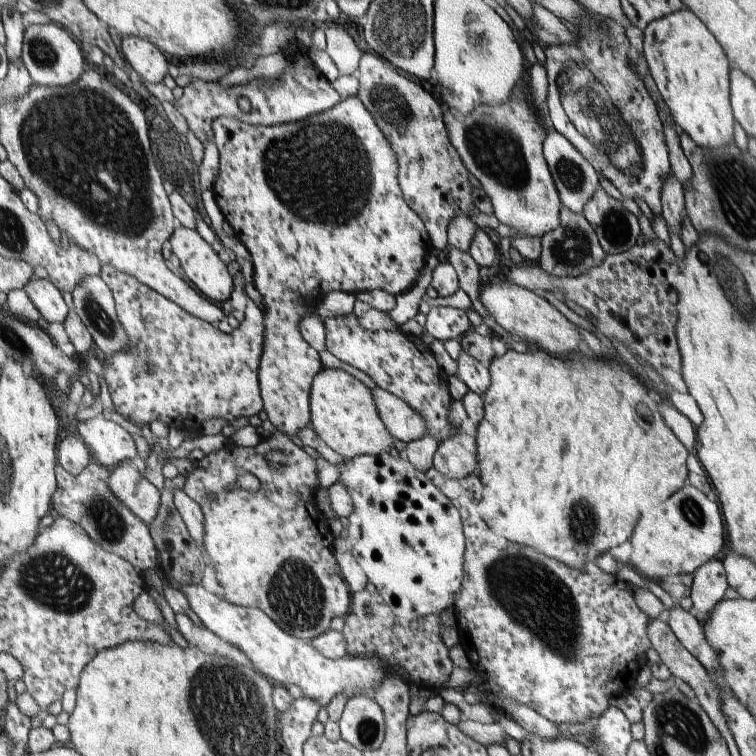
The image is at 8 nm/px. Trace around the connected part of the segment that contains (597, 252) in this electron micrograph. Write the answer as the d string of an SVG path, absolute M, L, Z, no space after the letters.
M563 206L561 224L558 229L541 237L542 248L539 266L549 276L563 278L566 276L578 277L603 264L606 254L599 244L598 234L582 213L574 213Z

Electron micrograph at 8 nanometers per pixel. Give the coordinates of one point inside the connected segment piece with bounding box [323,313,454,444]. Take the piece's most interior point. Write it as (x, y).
(398, 364)

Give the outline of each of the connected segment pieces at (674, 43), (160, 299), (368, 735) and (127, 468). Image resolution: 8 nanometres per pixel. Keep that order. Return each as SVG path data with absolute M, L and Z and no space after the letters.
M683 8L650 22L643 31L643 56L681 132L711 152L735 143L735 119L729 100L729 61L716 38L690 10Z
M102 264L100 276L114 292L118 318L131 342L128 352L121 351L113 359L102 358L105 366L104 379L117 412L122 417L128 416L140 428L142 424L150 425L151 422L160 420L169 428L197 433L203 428L204 420L224 418L231 422L236 418L250 419L260 414L262 390L259 388L259 365L262 363L263 341L266 339L266 318L253 301L249 300L240 326L230 334L222 334L212 324L193 316L174 301L110 264Z
M365 695L348 699L337 723L341 738L360 751L378 751L384 740L382 712L375 700Z
M130 461L122 462L122 466L110 469L108 480L111 492L131 510L141 521L149 526L156 518L160 506L160 494L146 478L140 476L138 468Z

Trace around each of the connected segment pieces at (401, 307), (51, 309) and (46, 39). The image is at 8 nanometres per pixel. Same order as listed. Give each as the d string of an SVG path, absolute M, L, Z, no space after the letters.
M432 248L431 254L428 256L427 264L424 272L421 273L420 280L411 289L411 292L404 292L403 295L395 297L395 306L391 312L387 313L390 321L393 321L398 329L408 320L414 319L419 312L419 305L422 301L422 296L427 292L431 286L431 275L434 268L439 264L437 259L438 250Z
M32 278L24 290L40 312L41 318L48 323L62 325L67 320L68 306L60 294L61 291L50 280Z
M44 24L30 25L23 35L21 60L27 69L34 85L42 87L66 87L76 83L83 75L82 54L78 44L72 40L72 36L64 30L62 25Z

